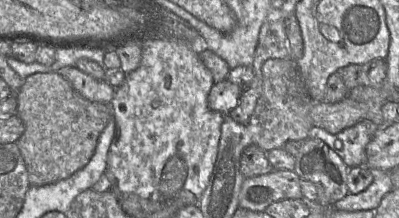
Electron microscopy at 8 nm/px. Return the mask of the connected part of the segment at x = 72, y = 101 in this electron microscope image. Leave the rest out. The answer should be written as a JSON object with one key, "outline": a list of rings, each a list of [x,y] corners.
{"outline":[[[58,72],[28,76],[16,94],[17,115],[24,124],[24,132],[16,143],[30,186],[44,186],[65,179],[90,161],[100,134],[113,116],[111,103],[84,98]]]}

